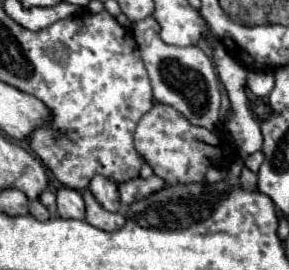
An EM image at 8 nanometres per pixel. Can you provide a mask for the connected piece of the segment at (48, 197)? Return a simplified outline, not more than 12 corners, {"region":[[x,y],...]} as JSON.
{"region":[[42,191],[38,199],[56,217],[56,195]]}

